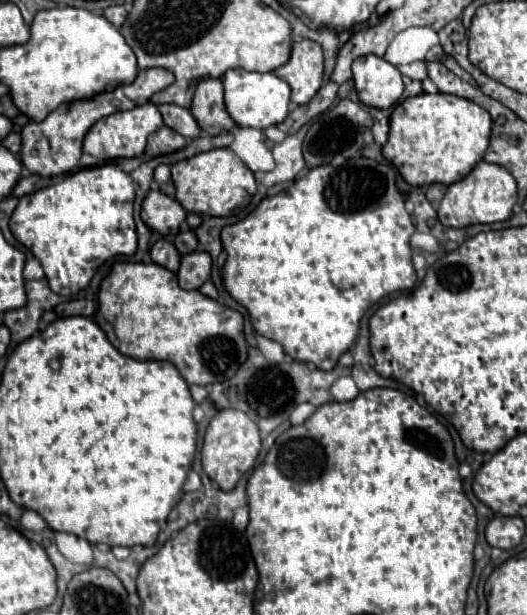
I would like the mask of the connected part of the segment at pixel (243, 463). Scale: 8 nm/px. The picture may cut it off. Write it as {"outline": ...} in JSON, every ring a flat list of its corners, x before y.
{"outline":[[222,409,218,411,204,435,204,447,202,447,202,467,204,473,220,485,222,491,232,491,238,479,250,471,256,463,256,457,260,453,260,431,258,425,238,409]]}

